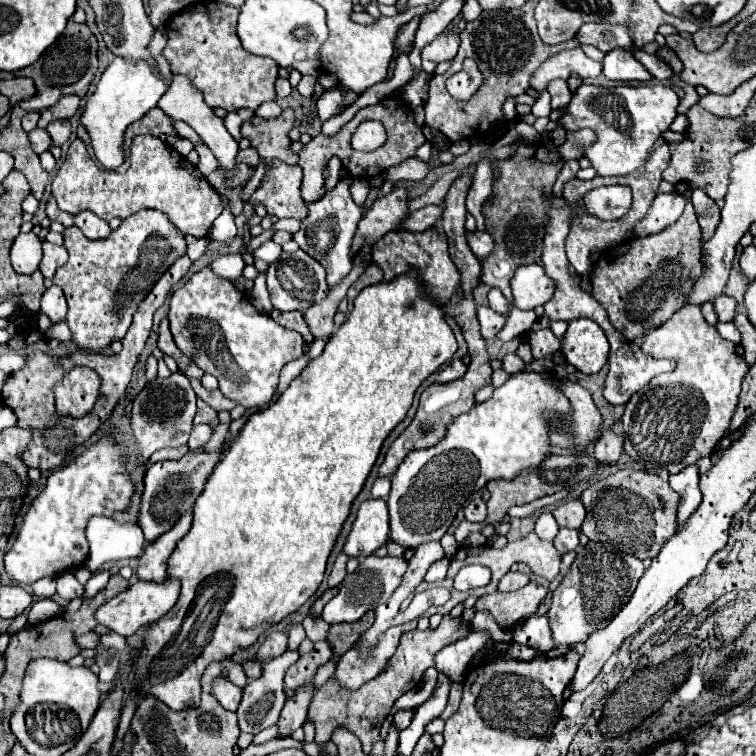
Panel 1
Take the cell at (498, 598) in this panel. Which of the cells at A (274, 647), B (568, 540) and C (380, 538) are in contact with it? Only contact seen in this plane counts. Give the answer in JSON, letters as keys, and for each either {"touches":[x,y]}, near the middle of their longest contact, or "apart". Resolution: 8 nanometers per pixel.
{"A":"apart","B":"apart","C":"apart"}

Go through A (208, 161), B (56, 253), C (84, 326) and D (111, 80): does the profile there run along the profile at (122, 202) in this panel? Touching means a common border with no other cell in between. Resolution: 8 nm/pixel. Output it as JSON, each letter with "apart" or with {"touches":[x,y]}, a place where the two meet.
{"A":{"touches":[200,172]},"B":"apart","C":{"touches":[160,211]},"D":{"touches":[103,167]}}

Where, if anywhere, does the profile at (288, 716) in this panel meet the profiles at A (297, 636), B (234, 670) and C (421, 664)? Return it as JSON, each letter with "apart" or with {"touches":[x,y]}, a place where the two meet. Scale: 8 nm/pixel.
{"A":"apart","B":"apart","C":{"touches":[310,703]}}

